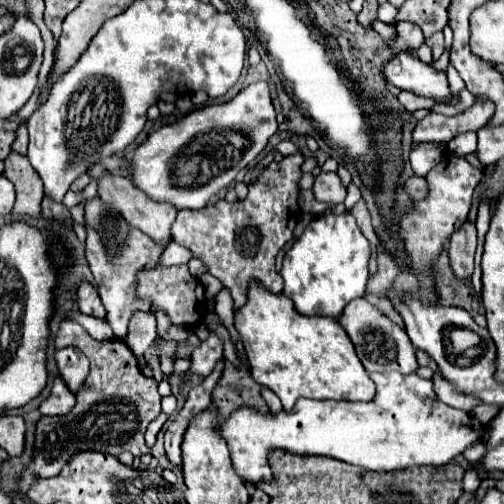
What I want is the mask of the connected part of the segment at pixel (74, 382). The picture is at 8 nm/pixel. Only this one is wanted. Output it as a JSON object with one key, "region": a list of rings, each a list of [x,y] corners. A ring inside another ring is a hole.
{"region":[[[65,347],[55,353],[59,373],[67,387],[75,393],[89,373],[89,359],[77,347]]]}

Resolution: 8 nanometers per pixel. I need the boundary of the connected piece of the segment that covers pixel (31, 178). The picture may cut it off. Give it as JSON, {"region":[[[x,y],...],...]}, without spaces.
{"region":[[[11,153],[5,159],[5,169],[3,177],[7,177],[17,191],[21,191],[21,197],[17,199],[13,207],[13,215],[29,215],[29,217],[39,217],[39,205],[43,199],[43,185],[41,179],[37,177],[35,169],[29,165],[27,157],[19,153]]]}

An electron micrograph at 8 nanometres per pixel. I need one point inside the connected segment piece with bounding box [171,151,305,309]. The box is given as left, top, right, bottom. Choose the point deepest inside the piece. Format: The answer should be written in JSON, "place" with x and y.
{"place":[239,241]}

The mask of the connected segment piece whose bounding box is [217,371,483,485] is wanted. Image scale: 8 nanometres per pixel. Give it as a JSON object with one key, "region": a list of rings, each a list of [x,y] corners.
{"region":[[[397,371],[373,372],[370,378],[377,385],[377,393],[373,401],[315,401],[315,399],[299,399],[297,405],[285,413],[261,413],[253,407],[235,409],[223,423],[217,425],[217,431],[227,441],[231,451],[233,469],[241,479],[249,485],[273,481],[273,473],[269,467],[269,453],[275,449],[293,453],[293,455],[327,455],[333,459],[341,459],[351,465],[365,467],[369,471],[399,471],[413,465],[447,465],[455,455],[463,453],[475,441],[483,439],[483,425],[467,411],[453,409],[445,403],[439,403],[433,393],[433,383],[417,377],[415,373],[403,375]]]}

